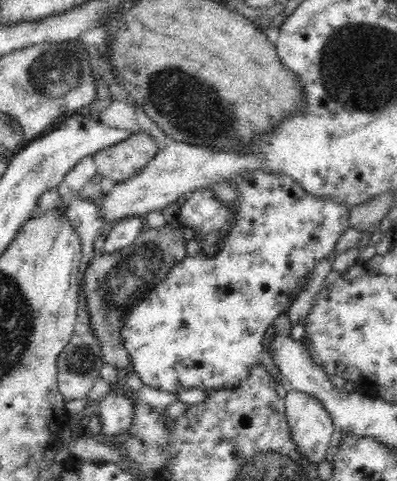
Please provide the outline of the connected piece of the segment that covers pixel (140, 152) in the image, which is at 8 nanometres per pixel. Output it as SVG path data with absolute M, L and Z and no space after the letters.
M140 130L118 144L99 150L92 157L96 163L98 178L110 178L119 183L139 173L158 151L154 137Z

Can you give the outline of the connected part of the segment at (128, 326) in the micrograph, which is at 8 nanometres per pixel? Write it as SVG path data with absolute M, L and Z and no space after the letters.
M252 171L251 173L244 173L237 179L234 186L236 190L236 197L231 204L232 218L229 224L229 229L225 237L214 238L219 247L218 251L208 256L204 252L196 253L193 256L186 255L184 260L174 265L174 268L168 272L168 276L158 284L156 288L150 290L138 304L134 304L126 316L124 316L122 327L122 339L124 339L124 347L128 351L128 355L133 363L131 369L136 372L139 378L146 386L153 386L163 390L164 392L171 392L178 394L182 390L190 390L190 388L198 388L200 390L220 390L222 388L236 388L240 380L244 380L250 370L260 364L260 356L263 355L264 339L267 330L273 326L274 321L282 313L288 313L293 302L297 298L297 292L303 290L305 283L309 280L308 275L316 268L316 264L320 260L324 260L334 252L338 238L348 230L350 227L350 207L324 199L324 197L317 197L314 194L308 193L302 185L296 183L292 177L288 175L276 175L272 172Z

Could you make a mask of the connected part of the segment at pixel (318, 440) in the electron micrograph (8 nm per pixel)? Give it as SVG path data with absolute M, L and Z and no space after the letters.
M288 389L285 414L297 451L309 462L320 464L328 454L335 424L317 398Z

